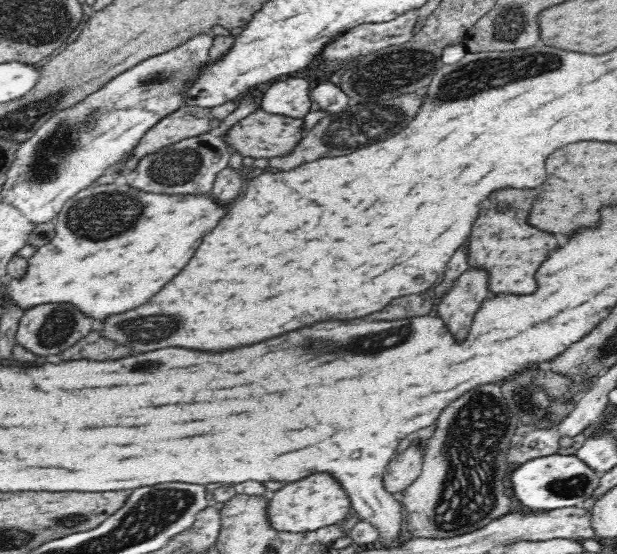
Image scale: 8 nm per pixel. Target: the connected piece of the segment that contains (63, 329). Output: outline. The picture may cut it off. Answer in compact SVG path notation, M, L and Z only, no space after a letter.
M50 303L50 305L36 305L26 309L20 329L16 333L18 343L24 348L34 351L36 355L50 355L50 353L60 353L64 349L76 345L80 339L94 330L94 319L92 317L80 317L80 309L70 303Z

